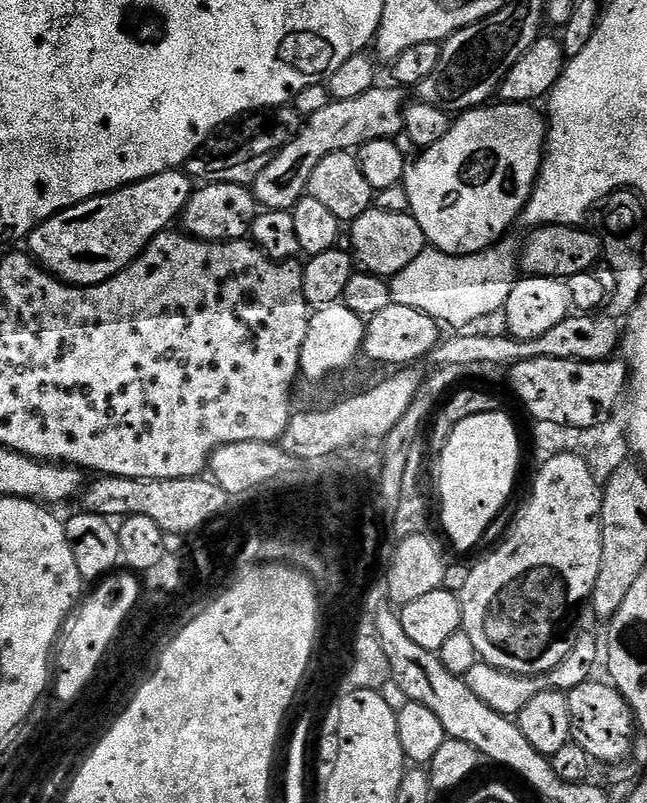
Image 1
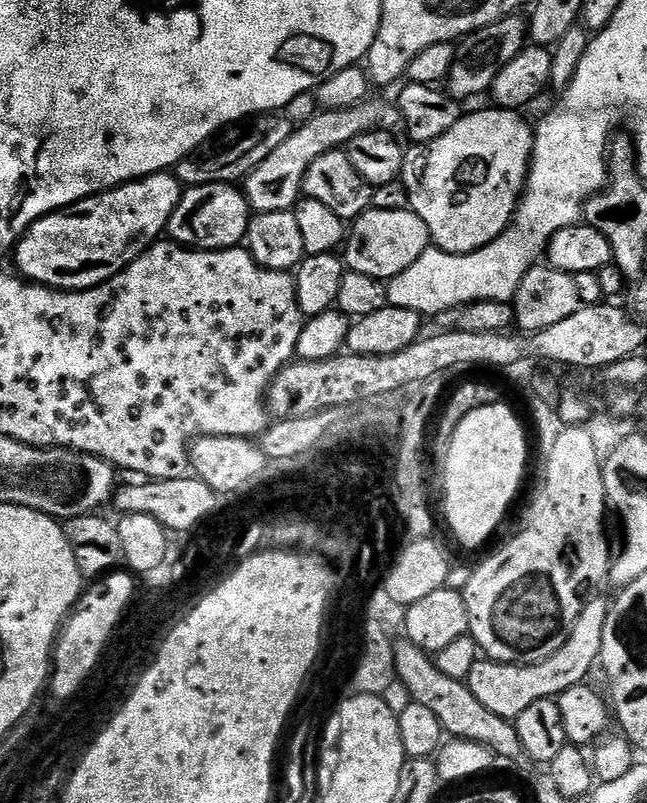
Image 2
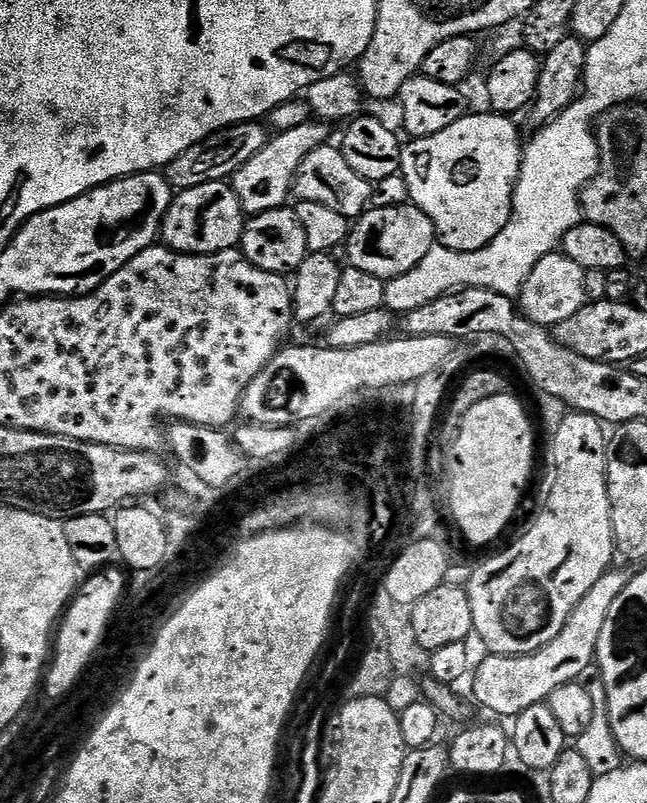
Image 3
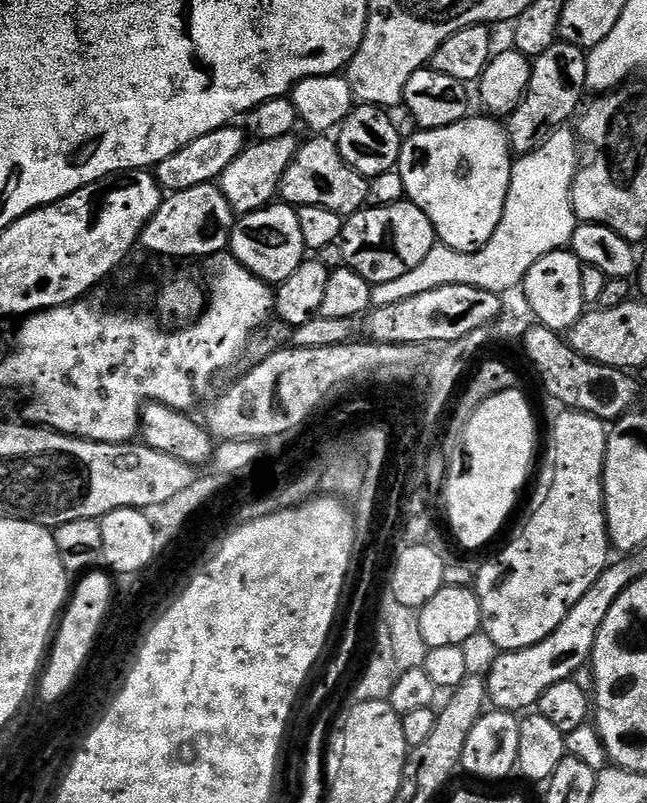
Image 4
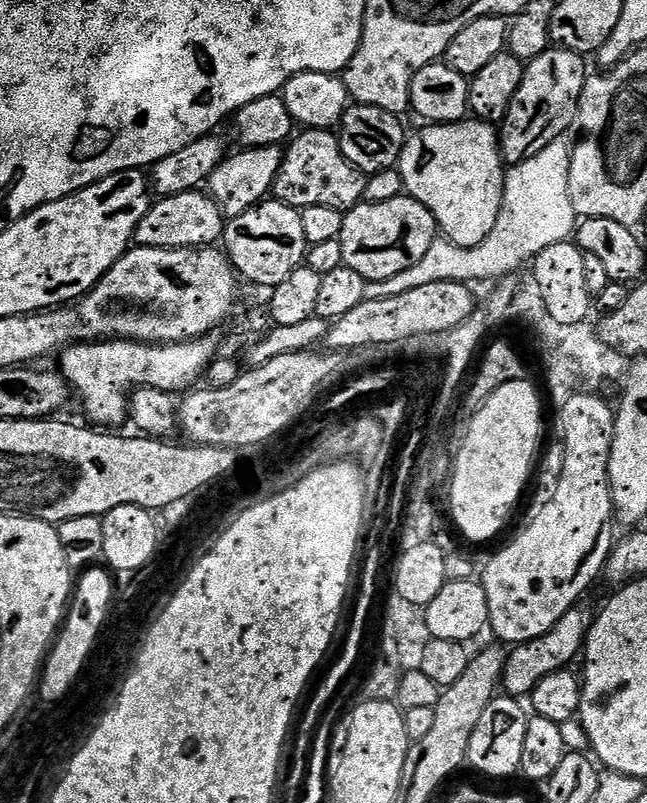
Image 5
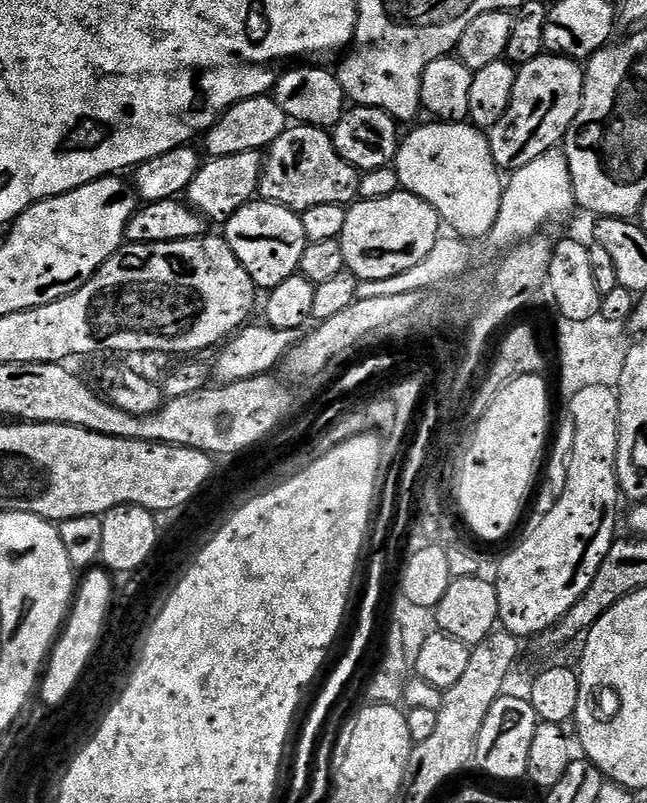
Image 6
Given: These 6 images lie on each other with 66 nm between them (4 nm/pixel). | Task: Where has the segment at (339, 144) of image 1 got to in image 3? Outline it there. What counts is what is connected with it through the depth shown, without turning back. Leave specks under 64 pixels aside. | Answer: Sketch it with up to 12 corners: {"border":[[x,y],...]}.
{"border":[[313,118],[276,132],[230,177],[245,213],[285,207],[310,150],[329,143]]}

